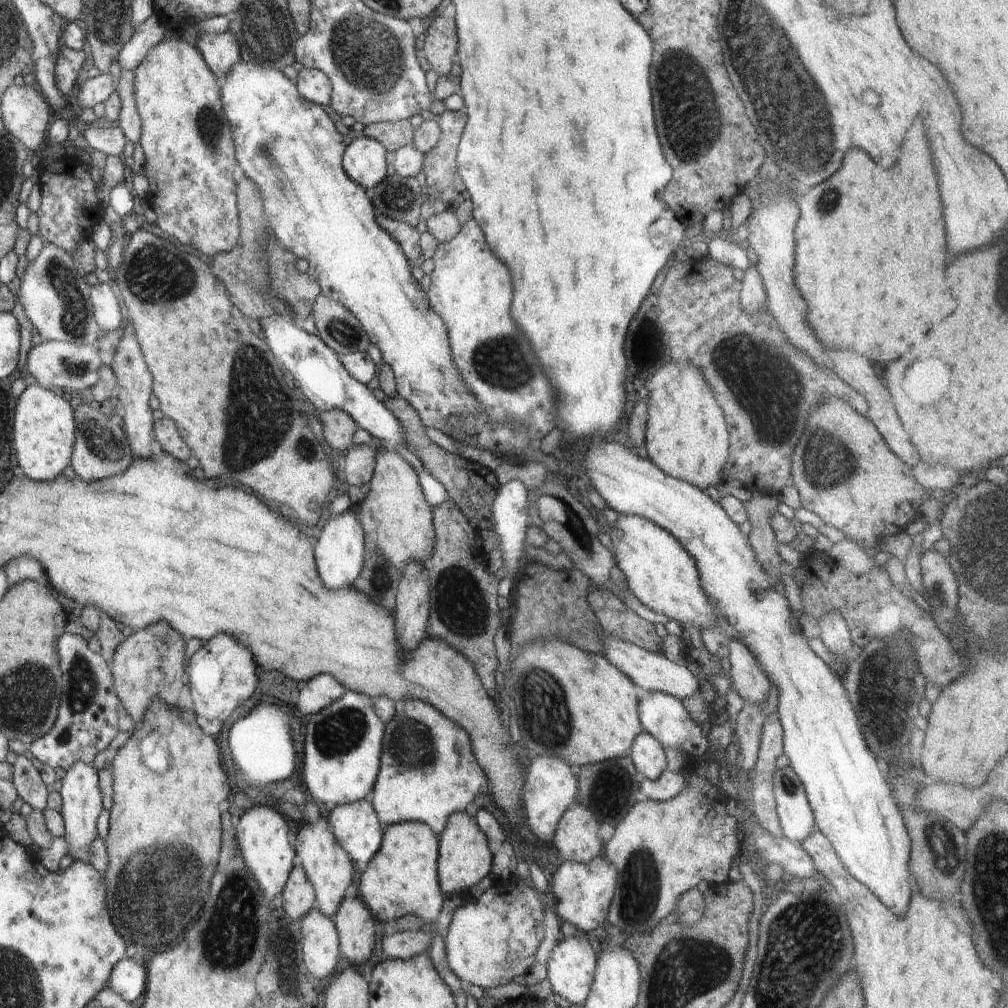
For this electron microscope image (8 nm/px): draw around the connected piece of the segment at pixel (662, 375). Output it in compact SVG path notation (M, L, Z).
M684 358L680 362L671 359L652 376L648 376L645 384L649 393L644 446L649 460L662 472L690 485L696 485L699 490L704 491L710 483L716 484L718 478L722 477L721 469L729 456L729 432L724 412L718 406L708 384L704 382L700 370L688 364Z

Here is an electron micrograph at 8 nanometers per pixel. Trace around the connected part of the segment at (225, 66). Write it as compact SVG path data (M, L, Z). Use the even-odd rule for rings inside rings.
M230 30L219 34L203 34L199 36L196 44L208 69L219 82L222 82L243 58L243 48L238 45Z

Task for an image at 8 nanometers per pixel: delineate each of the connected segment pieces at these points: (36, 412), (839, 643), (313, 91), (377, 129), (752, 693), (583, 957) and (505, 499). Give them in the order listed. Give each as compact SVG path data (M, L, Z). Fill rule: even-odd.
M33 381L17 398L16 424L14 424L14 444L16 444L17 464L22 472L32 480L52 481L58 478L70 462L70 454L74 454L72 444L76 440L75 413L70 404L56 396L54 391L42 389Z
M829 611L826 616L822 616L819 627L820 640L834 656L844 656L848 660L852 660L856 656L857 650L840 611Z
M303 69L298 72L298 78L294 81L298 93L310 103L326 107L331 104L330 80L317 69Z
M410 120L382 121L364 126L363 135L375 138L387 152L396 152L413 142L414 127Z
M737 639L728 642L730 651L730 687L747 703L762 705L771 690L771 681L766 672L760 667L754 654Z
M578 936L562 938L547 960L547 977L554 993L570 1004L584 1004L591 991L597 955Z
M511 481L502 483L497 488L497 492L493 502L491 503L491 520L493 523L492 531L496 535L496 549L502 554L502 562L504 565L504 576L498 582L498 597L508 597L511 592L512 576L515 575L516 568L523 560L525 548L525 536L528 528L527 516L527 493L529 492L519 481Z

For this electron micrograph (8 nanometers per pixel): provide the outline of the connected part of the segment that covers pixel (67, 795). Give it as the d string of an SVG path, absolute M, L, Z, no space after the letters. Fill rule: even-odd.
M82 760L73 763L66 771L66 776L56 789L61 797L60 814L65 825L63 838L67 843L67 855L90 863L88 848L98 836L98 819L104 808L102 790L99 788L99 773L94 764Z

